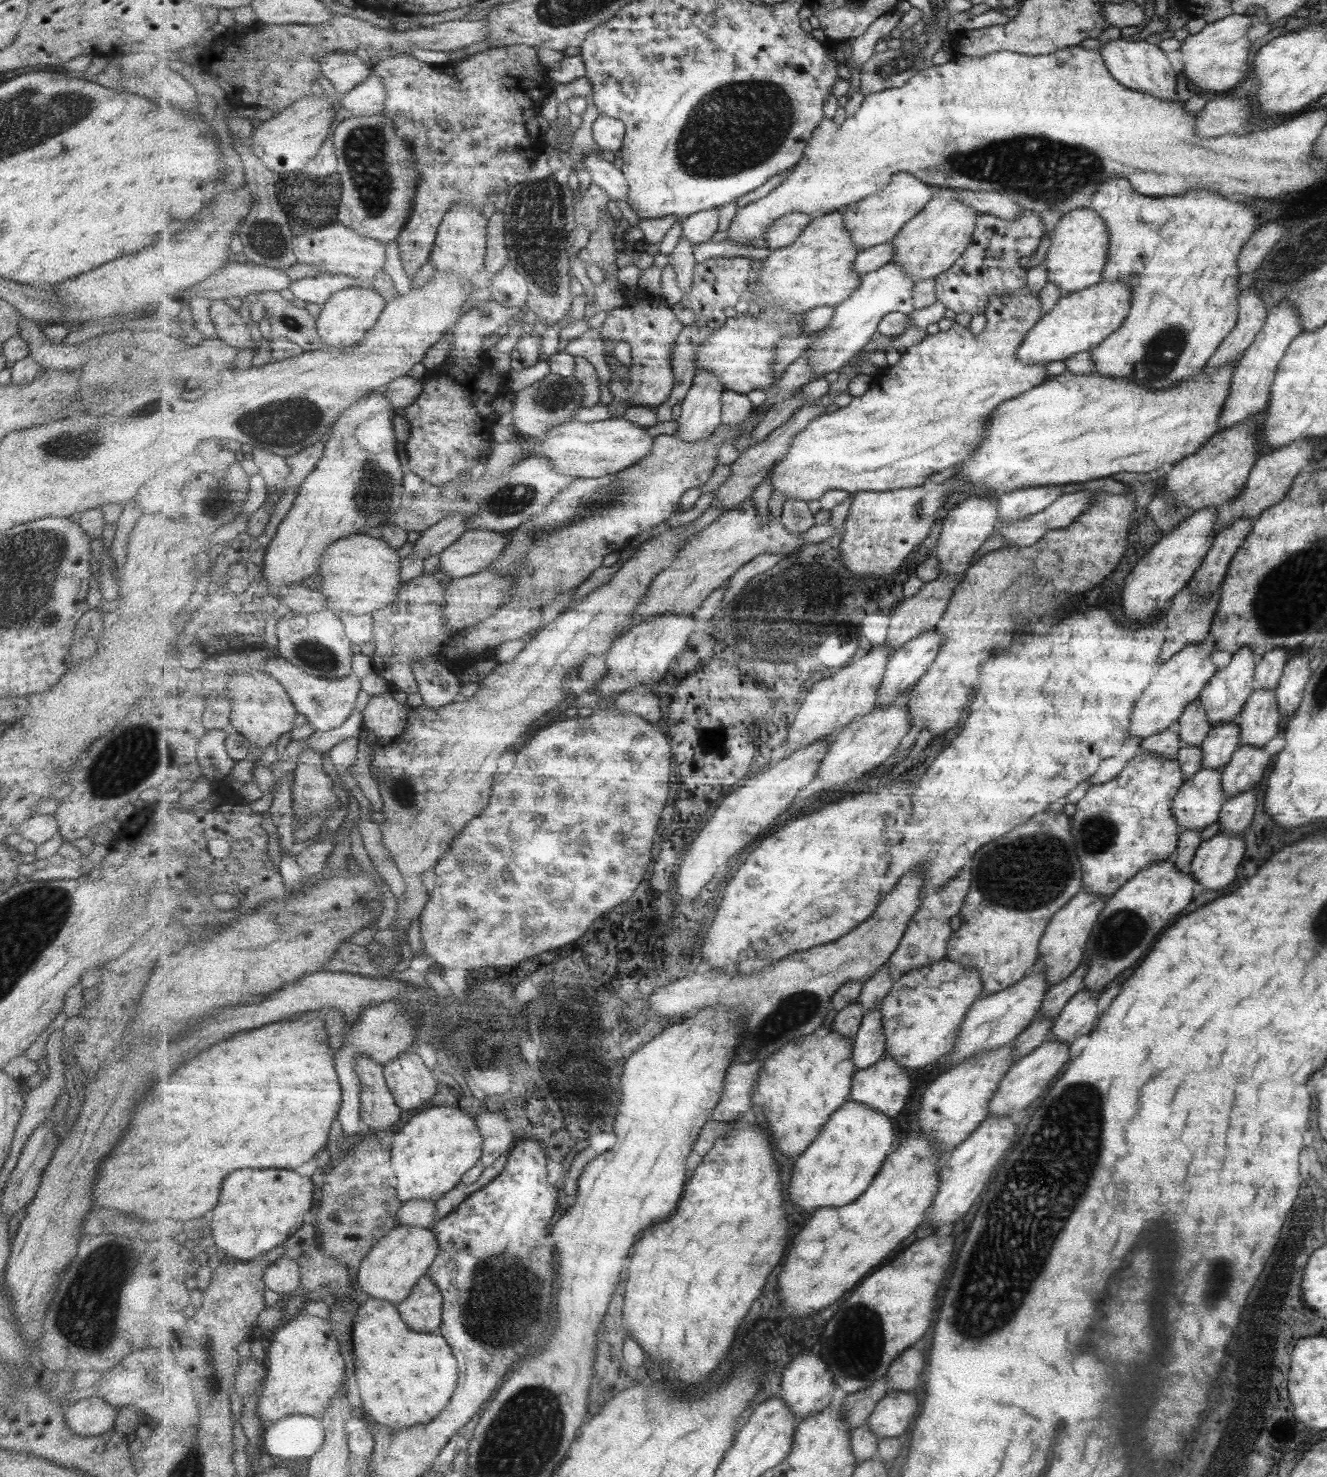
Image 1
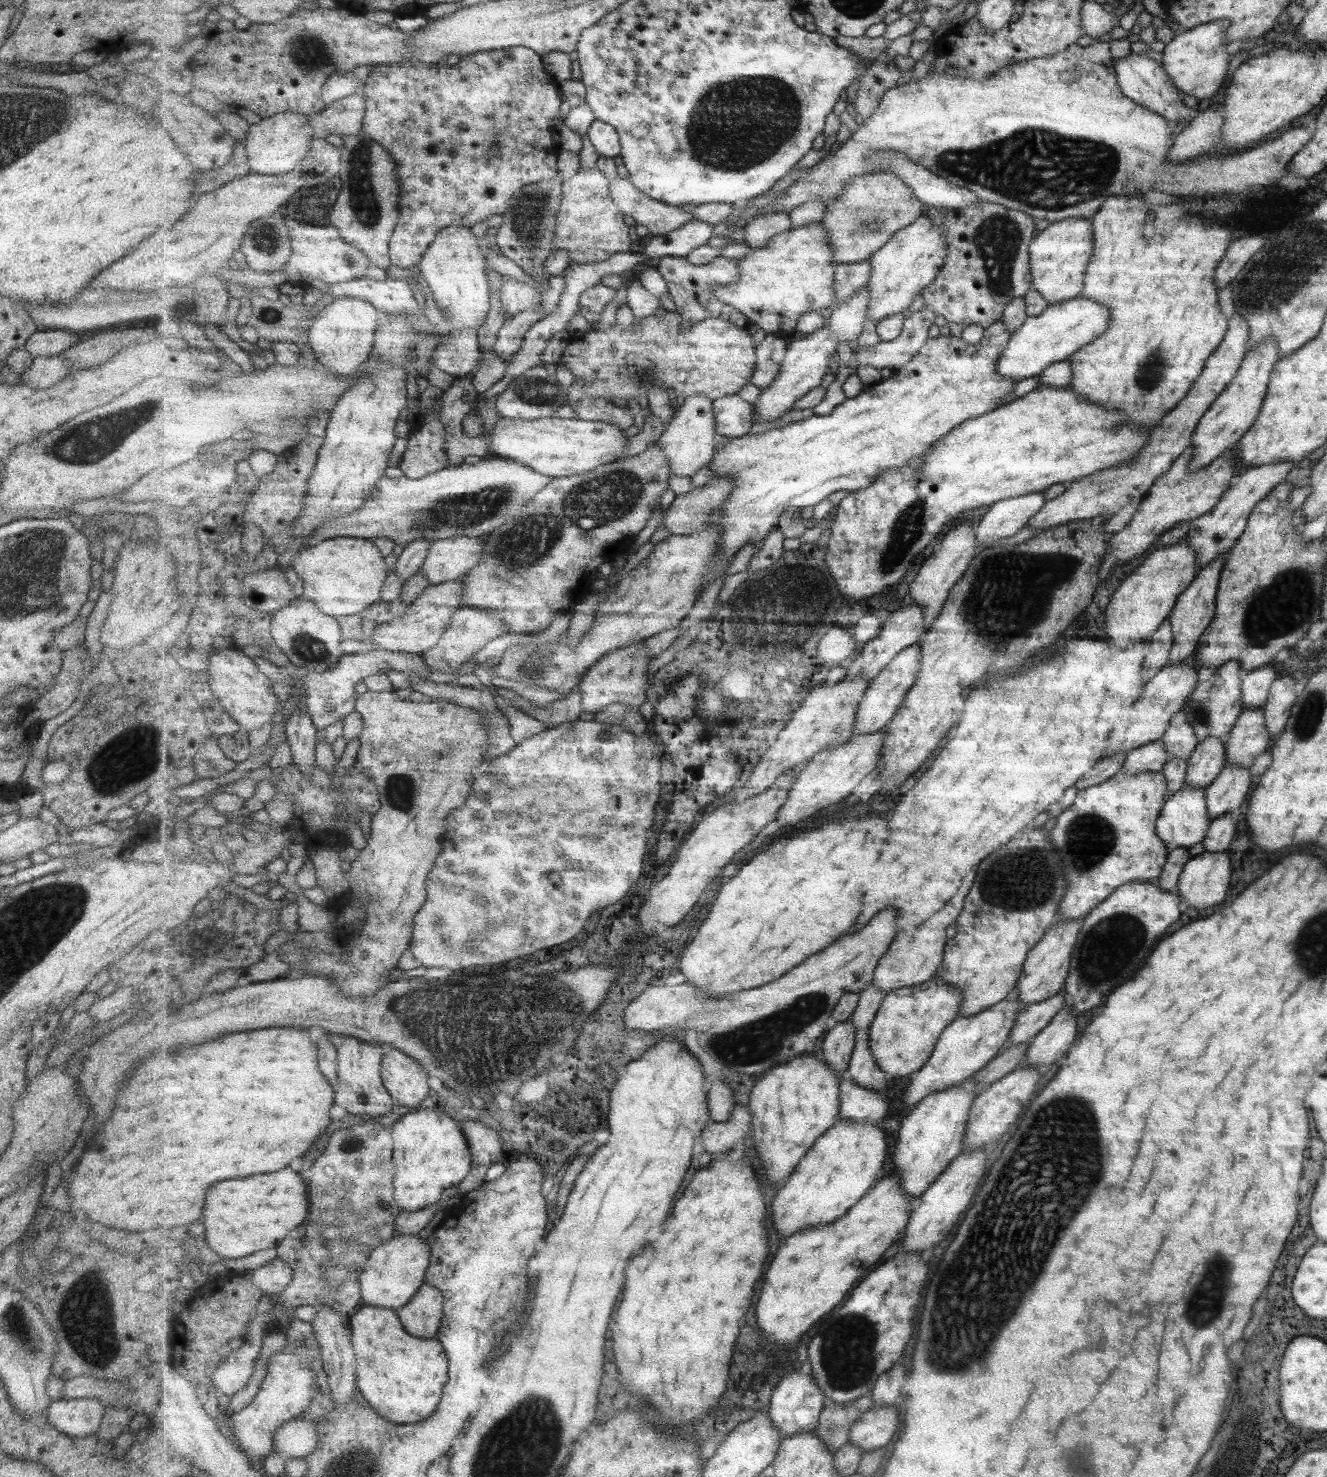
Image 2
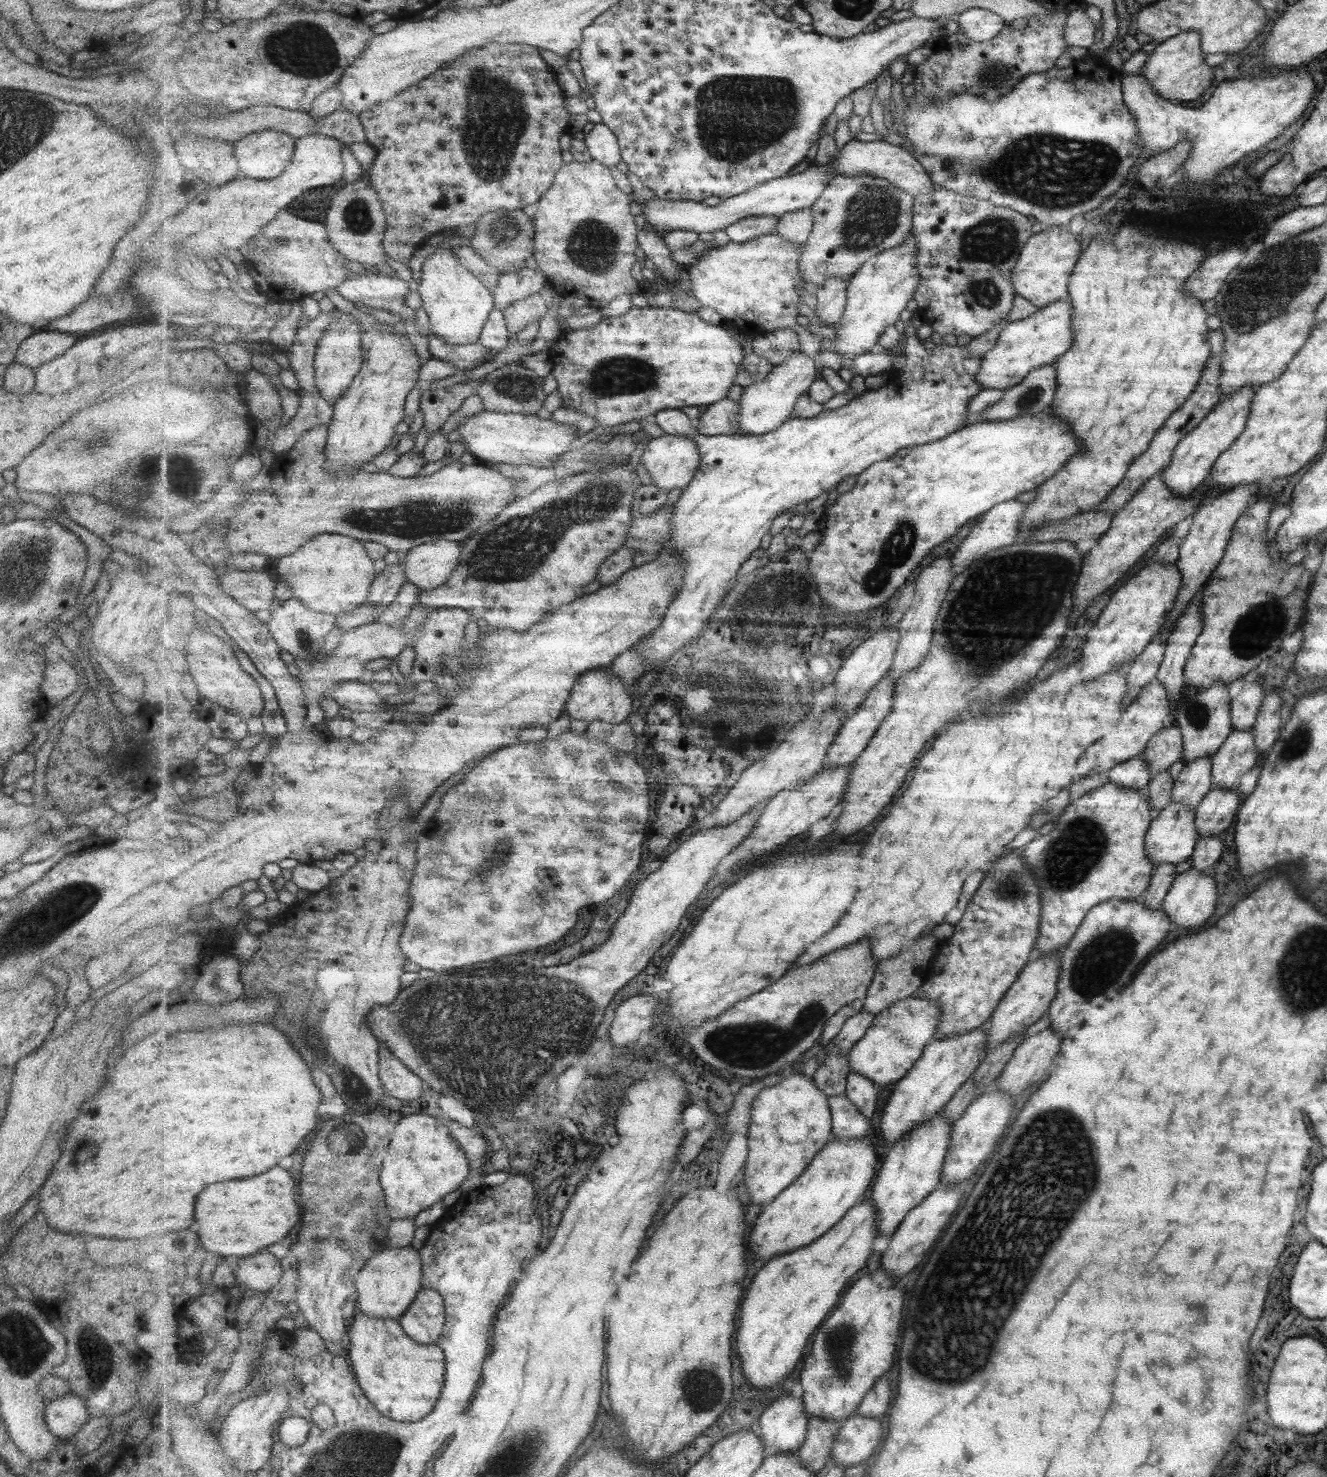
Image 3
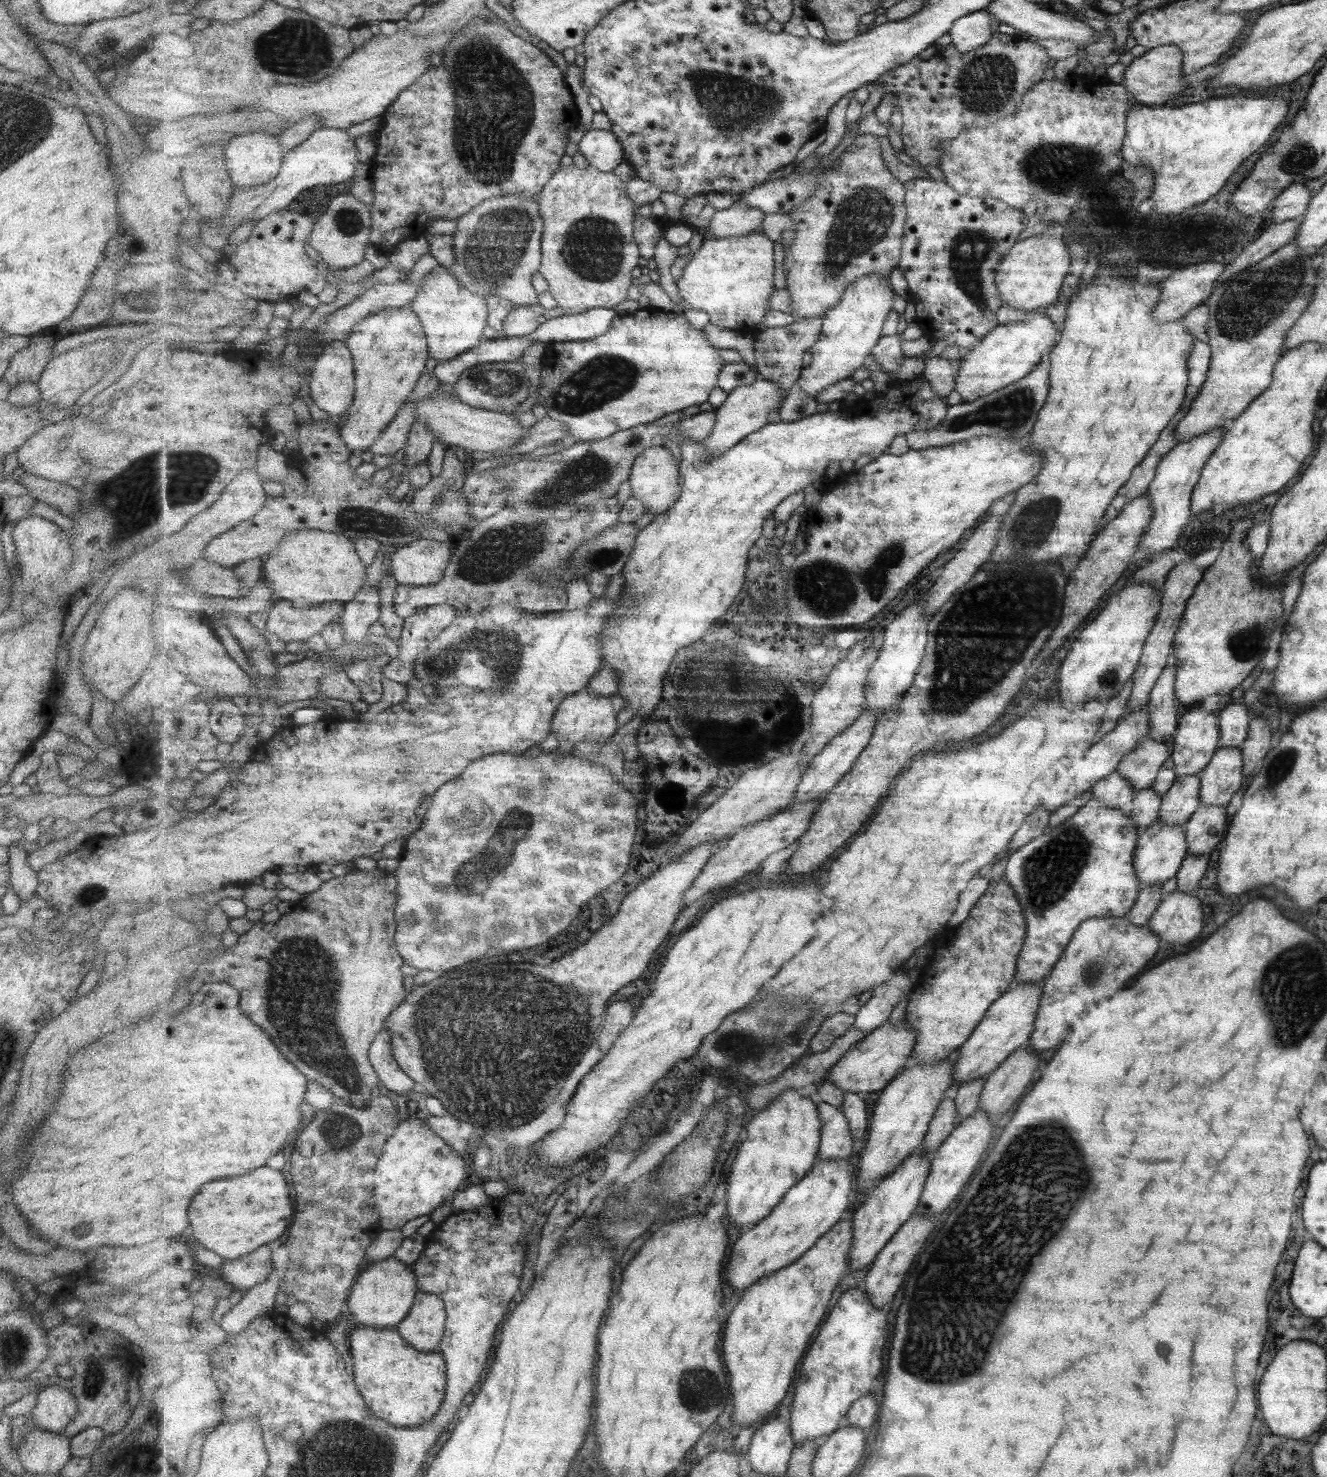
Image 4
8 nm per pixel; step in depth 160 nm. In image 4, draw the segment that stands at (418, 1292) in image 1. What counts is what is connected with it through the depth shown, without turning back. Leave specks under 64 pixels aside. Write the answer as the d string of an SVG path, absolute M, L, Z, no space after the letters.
M418 1291L409 1316L397 1329L417 1350L441 1353L447 1319L446 1303L439 1295Z

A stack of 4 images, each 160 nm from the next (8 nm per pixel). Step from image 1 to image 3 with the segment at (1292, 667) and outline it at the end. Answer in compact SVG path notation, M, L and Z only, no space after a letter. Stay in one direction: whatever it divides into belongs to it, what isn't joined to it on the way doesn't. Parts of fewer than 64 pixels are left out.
M1269 691L1262 698L1258 715L1254 718L1251 732L1254 734L1257 754L1262 756L1270 749L1280 733L1279 707L1283 699L1277 693Z

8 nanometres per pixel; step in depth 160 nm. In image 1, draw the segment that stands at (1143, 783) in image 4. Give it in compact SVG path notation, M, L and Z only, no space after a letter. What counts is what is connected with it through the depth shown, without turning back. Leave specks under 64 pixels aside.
M1198 698L1186 706L1175 722L1175 728L1181 744L1199 747L1205 740L1212 727Z

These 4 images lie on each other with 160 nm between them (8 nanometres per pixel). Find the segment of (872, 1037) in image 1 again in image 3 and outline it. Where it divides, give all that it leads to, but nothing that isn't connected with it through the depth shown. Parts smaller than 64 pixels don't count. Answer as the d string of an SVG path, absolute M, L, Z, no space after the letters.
M855 1071L851 1072L848 1078L846 1095L869 1119L875 1114L877 1102L879 1102L879 1088L877 1088L877 1085L874 1080Z

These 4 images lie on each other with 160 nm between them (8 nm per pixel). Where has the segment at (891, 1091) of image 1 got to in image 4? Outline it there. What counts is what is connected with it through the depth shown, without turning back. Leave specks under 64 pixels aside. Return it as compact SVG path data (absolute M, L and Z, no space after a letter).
M825 1101L819 1103L818 1107L823 1123L818 1160L853 1157L856 1140L843 1108Z

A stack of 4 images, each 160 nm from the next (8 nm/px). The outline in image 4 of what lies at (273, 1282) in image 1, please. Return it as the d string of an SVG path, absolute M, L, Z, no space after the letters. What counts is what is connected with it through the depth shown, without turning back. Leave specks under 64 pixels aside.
M263 1246L239 1260L224 1259L220 1271L225 1281L246 1293L254 1286L267 1282L276 1271L273 1251L269 1246Z

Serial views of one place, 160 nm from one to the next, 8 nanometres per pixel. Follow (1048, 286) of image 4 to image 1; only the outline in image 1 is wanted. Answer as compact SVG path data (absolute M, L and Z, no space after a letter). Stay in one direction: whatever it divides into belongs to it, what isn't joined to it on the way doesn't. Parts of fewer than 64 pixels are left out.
M1089 206L1063 213L1050 242L1043 260L1047 265L1047 281L1055 283L1063 293L1087 289L1102 280L1109 252L1109 234L1106 223Z

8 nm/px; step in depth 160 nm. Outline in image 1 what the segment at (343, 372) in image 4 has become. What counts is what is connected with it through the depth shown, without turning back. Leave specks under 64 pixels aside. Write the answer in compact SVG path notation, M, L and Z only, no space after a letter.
M354 286L336 292L323 306L318 319L318 334L326 346L345 349L358 345L367 332L379 322L379 317L388 305L389 298L369 287Z

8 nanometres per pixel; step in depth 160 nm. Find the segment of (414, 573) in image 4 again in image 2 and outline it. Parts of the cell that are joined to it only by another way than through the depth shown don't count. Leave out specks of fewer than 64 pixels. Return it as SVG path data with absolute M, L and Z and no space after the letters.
M465 536L445 538L433 542L422 567L429 585L462 580L476 566L485 551L485 541L481 537Z

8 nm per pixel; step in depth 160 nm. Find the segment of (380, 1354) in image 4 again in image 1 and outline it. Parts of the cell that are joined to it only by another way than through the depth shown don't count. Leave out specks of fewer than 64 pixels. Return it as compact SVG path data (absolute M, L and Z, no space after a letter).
M369 1296L359 1306L353 1320L351 1342L353 1348L355 1348L355 1356L357 1356L354 1364L357 1364L357 1376L359 1376L359 1388L361 1388L360 1394L363 1396L363 1404L365 1404L367 1412L379 1424L395 1428L395 1430L411 1428L417 1422L429 1424L449 1406L451 1396L455 1394L457 1382L460 1378L459 1361L455 1358L450 1343L442 1334L435 1336L435 1334L415 1332L402 1319L396 1304L385 1299Z

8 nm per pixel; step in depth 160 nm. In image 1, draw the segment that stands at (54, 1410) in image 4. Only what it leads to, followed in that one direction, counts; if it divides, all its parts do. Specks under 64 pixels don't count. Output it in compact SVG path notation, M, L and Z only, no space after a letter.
M93 1394L71 1403L64 1411L69 1429L84 1437L93 1437L111 1430L116 1417L116 1407Z

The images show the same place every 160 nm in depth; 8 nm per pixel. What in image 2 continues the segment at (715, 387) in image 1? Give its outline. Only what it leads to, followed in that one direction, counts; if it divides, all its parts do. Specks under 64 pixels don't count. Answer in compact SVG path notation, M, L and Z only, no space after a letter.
M695 395L682 401L665 434L656 442L668 456L674 475L691 478L714 460L720 441L716 426L714 399L707 395Z

